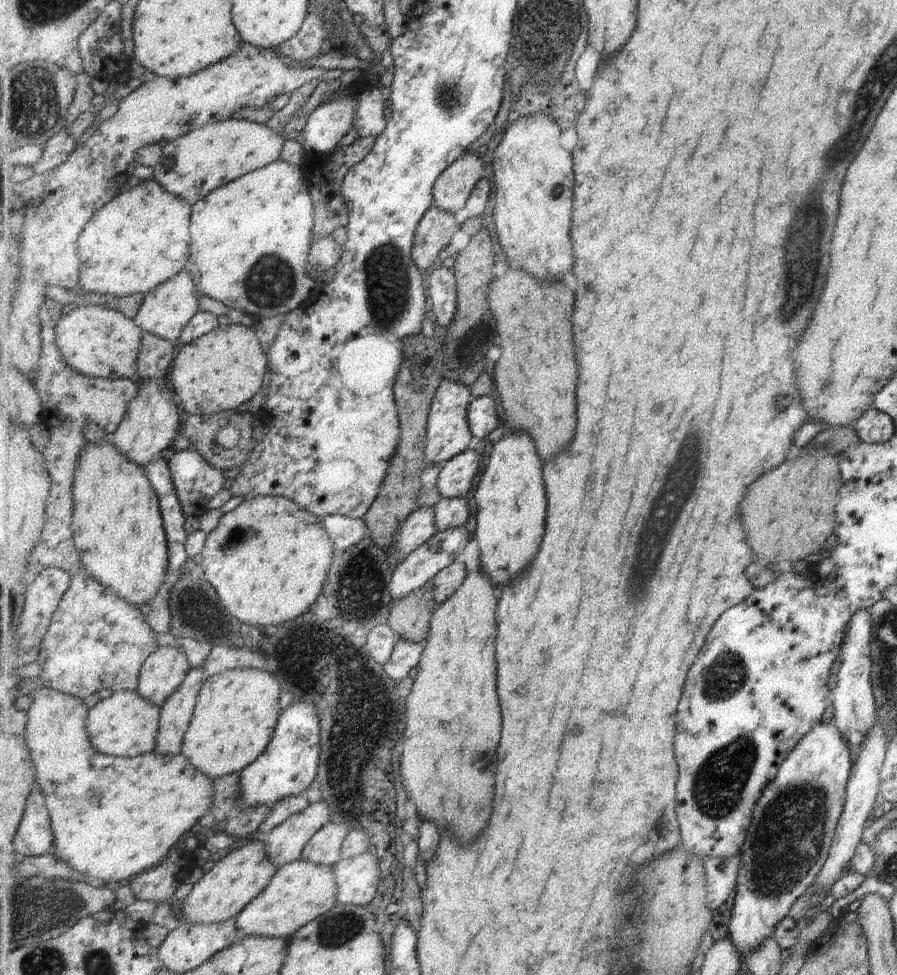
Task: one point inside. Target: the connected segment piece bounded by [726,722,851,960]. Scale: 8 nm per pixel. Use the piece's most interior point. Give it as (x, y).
(806, 798)

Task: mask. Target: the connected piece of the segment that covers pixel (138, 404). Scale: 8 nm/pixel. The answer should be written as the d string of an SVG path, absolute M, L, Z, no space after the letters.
M143 380L139 394L131 402L126 418L118 426L118 431L109 440L129 460L135 461L145 468L151 461L155 461L161 452L172 448L173 440L181 433L179 424L179 410L177 404L171 400L172 390L166 387L166 382L158 380Z

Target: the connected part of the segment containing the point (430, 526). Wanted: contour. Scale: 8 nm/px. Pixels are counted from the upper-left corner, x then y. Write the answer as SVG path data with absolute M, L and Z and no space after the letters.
M418 507L418 510L402 524L392 552L387 553L389 562L397 567L438 532L434 507Z

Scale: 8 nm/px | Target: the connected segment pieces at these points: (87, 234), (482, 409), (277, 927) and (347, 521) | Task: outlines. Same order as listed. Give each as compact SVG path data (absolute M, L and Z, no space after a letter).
M147 179L102 206L78 240L81 292L130 297L146 295L183 272L190 259L193 209L158 180Z
M482 396L471 401L468 419L474 436L481 440L487 439L487 436L500 426L495 400L491 396Z
M303 859L282 866L267 888L249 906L236 917L236 924L241 933L249 936L285 937L291 938L300 928L327 914L338 902L338 880L331 865L318 865Z
M329 515L324 518L324 525L335 541L337 551L357 548L359 542L369 537L369 528L364 519L356 519L345 515Z

